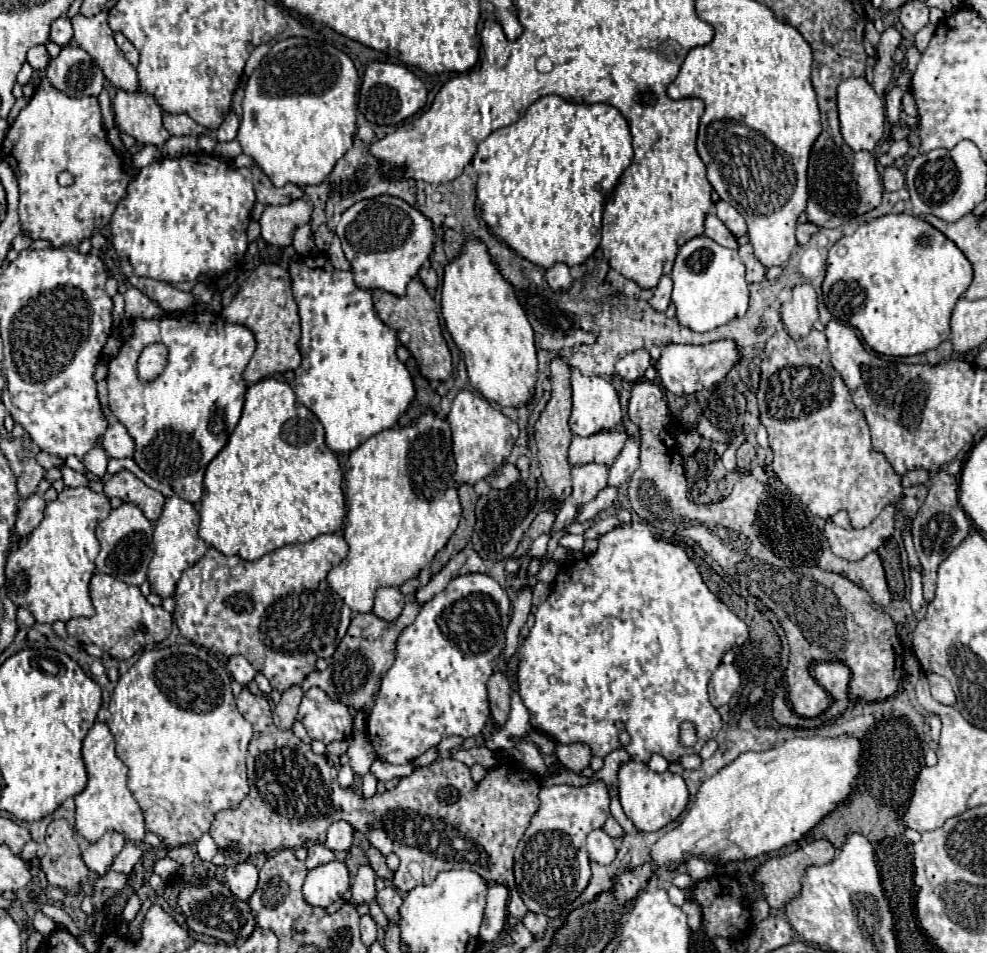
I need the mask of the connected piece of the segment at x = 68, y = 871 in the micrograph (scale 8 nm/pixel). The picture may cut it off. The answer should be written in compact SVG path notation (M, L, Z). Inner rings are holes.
M55 819L47 827L45 835L47 853L41 859L41 869L53 887L61 887L69 893L77 893L81 881L89 877L89 869L81 859L75 829L65 819Z

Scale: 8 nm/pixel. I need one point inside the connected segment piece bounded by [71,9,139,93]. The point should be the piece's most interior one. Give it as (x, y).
(93, 34)

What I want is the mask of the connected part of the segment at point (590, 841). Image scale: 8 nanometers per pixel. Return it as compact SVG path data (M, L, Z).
M597 829L597 831L591 831L587 837L587 853L591 861L599 865L609 865L615 859L617 849L613 839L603 829Z

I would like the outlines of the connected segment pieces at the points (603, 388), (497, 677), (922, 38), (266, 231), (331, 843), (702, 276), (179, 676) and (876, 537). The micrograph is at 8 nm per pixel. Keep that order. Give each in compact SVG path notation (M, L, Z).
M571 367L571 389L573 389L573 411L571 411L571 431L581 437L589 437L603 429L613 429L623 419L619 397L613 385L597 375L583 375L577 367Z
M501 671L493 673L487 683L487 689L489 689L489 703L491 703L493 721L499 727L503 727L509 717L509 697L511 697L511 687L509 687L507 675Z
M929 23L915 34L914 45L917 47L920 53L922 53L927 48L927 45L929 45L929 42L933 37L935 30L936 26L932 23Z
M305 199L291 201L289 205L267 205L259 219L261 237L269 245L289 247L293 241L295 229L309 223L311 211L313 209L309 201Z
M335 821L327 831L325 845L337 853L349 851L353 845L353 827L347 821Z
M705 235L687 241L679 249L671 271L671 279L671 301L677 307L677 319L683 327L691 331L711 331L733 321L735 317L743 317L747 311L749 285L745 281L745 267L739 259L739 253L715 243Z
M189 643L145 651L119 679L109 713L111 719L107 725L117 743L117 757L129 767L129 791L143 811L147 831L155 833L165 845L195 843L209 831L219 811L235 809L249 793L245 755L253 729L235 705L229 673L207 649Z
M887 505L883 507L883 511L871 521L871 525L863 527L863 529L851 529L845 531L837 525L833 525L831 521L827 521L825 525L825 535L827 541L831 545L831 551L847 561L859 561L863 559L867 553L877 551L885 539L889 539L895 531L895 505Z

